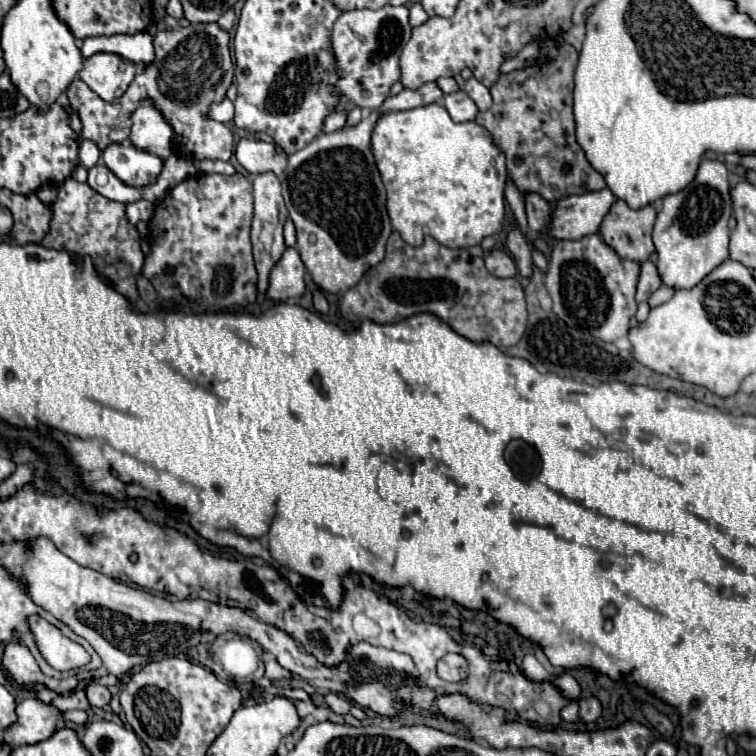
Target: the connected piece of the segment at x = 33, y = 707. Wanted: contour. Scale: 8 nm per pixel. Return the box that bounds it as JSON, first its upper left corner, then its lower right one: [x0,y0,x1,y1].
[4,698,58,748]

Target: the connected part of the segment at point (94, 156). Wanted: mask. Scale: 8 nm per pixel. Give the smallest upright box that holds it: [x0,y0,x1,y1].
[80,140,100,166]

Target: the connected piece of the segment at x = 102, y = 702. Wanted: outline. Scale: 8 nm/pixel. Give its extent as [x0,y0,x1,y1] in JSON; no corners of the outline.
[86,684,110,708]

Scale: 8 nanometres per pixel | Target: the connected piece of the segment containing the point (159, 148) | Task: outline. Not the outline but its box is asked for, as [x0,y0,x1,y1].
[132,100,174,158]

